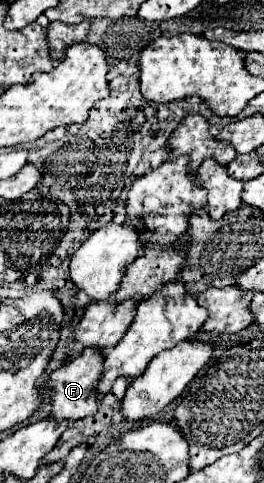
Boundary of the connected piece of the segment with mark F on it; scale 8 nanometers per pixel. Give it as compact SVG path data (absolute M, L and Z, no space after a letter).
M92 348L84 350L82 356L74 358L68 366L62 366L56 372L52 372L46 382L46 388L50 388L50 402L52 402L50 418L76 422L76 420L96 414L96 410L98 410L96 386L98 386L100 376L102 376L102 354Z

